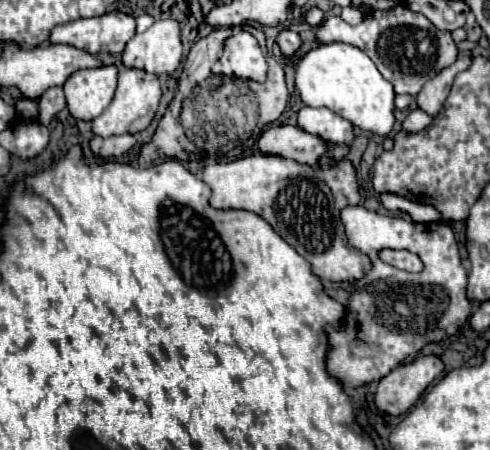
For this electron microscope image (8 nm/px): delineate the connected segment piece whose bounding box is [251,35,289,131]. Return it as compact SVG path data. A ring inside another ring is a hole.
M261 35L261 41L259 41L265 57L267 57L267 63L269 63L269 71L267 71L267 79L263 83L257 83L253 81L251 87L253 87L253 93L257 97L257 101L261 103L261 119L257 123L257 129L261 131L263 127L275 123L281 113L285 111L287 107L287 99L289 99L289 91L285 87L285 73L283 73L283 67L275 61L275 57L267 51L265 47L265 35Z

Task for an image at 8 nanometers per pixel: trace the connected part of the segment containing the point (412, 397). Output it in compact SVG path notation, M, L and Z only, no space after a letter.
M435 355L417 357L407 365L395 367L379 381L375 405L389 415L407 413L427 385L431 385L433 379L443 373L443 369L443 361Z

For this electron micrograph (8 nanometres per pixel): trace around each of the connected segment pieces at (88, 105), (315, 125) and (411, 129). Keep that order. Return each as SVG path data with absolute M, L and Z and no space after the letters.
M115 65L73 73L63 85L69 113L77 121L93 121L111 103L115 87L117 87Z
M301 107L297 125L303 131L319 135L321 139L333 145L351 145L355 139L355 127L347 119L329 111L327 107Z
M415 109L415 111L411 111L409 117L403 121L403 131L405 131L405 133L419 133L419 131L423 131L425 127L429 127L431 121L433 121L433 119L431 119L425 111Z

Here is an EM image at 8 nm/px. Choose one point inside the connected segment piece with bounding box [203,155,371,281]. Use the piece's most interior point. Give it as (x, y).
(296, 201)

